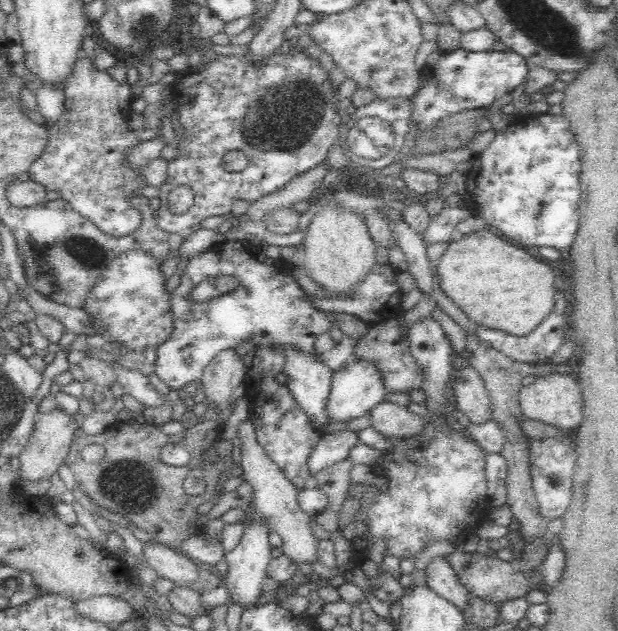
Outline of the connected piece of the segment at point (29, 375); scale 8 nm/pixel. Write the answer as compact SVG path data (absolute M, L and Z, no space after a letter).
M19 353L6 354L1 368L6 377L18 388L25 403L37 394L42 376L24 356Z

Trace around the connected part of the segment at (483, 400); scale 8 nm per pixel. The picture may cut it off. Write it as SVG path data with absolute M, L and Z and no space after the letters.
M467 365L462 369L454 392L456 407L471 423L479 425L492 418L490 396L474 367Z

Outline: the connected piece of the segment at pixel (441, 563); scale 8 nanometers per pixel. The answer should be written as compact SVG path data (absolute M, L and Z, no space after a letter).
M438 556L427 565L425 577L428 587L437 596L456 605L458 611L463 615L465 608L470 604L470 595L466 587L458 581L458 577L454 576L454 571L450 569L450 565L446 563L444 557Z

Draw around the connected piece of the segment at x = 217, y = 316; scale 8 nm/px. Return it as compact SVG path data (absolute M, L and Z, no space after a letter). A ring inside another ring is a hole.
M250 239L222 241L188 258L181 269L180 282L171 294L170 304L174 329L170 337L155 348L156 361L152 365L154 365L154 375L166 383L172 391L181 389L188 382L200 381L204 370L212 364L212 360L220 352L235 350L249 339L255 346L292 345L294 349L314 355L316 353L313 345L317 338L338 327L338 314L319 311L305 299L304 289L294 279L290 265L282 258L272 260L264 254L259 243L253 243ZM226 275L233 276L239 282L239 285L229 293L220 294L203 303L194 302L186 297L190 288L194 288L208 277Z

